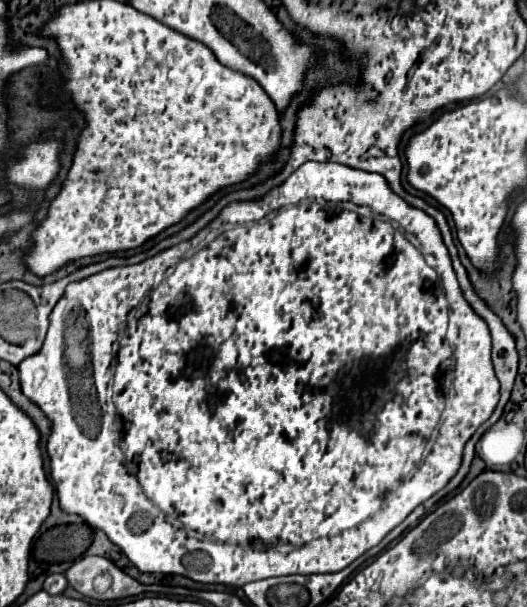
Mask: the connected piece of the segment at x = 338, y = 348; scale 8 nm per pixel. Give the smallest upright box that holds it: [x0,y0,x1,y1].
[18,160,500,586]

